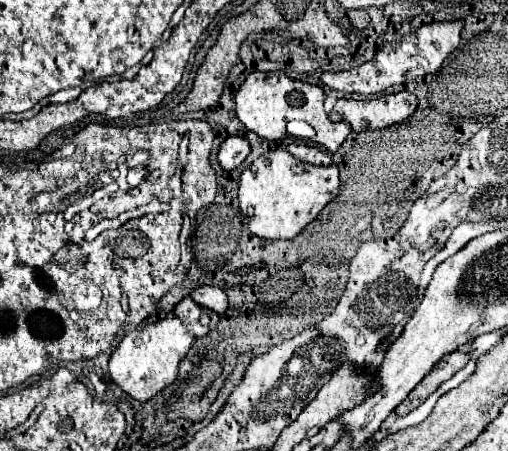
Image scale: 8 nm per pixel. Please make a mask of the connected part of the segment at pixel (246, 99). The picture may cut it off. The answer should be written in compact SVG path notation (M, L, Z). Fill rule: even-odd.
M251 72L235 94L235 104L237 104L235 112L247 130L255 132L257 136L261 136L265 140L281 140L287 136L285 124L289 120L305 120L317 132L315 142L321 144L323 148L335 152L351 130L349 130L347 122L331 122L327 118L327 112L323 110L323 98L325 98L325 94L323 94L321 86L291 80L285 72L271 72L271 74ZM267 78L273 78L273 82L269 82Z

